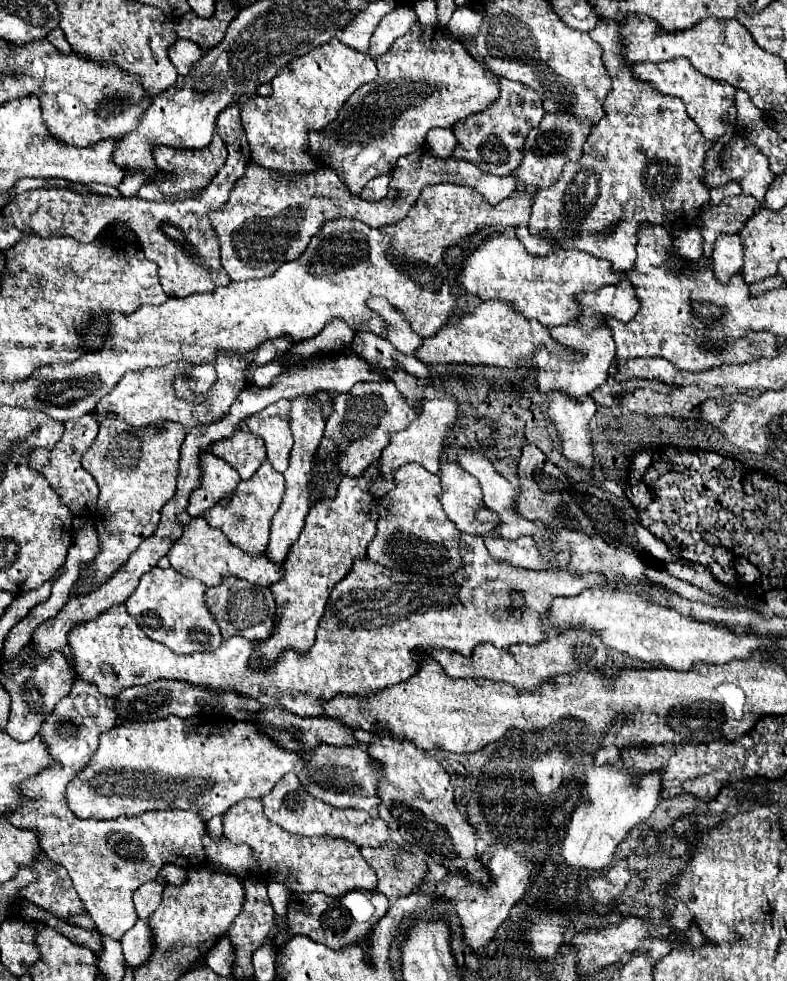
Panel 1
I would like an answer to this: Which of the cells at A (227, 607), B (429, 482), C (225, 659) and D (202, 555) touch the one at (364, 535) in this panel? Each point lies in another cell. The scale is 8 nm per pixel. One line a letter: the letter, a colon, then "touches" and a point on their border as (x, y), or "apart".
A: touches (276, 614)
B: touches (376, 527)
C: touches (319, 618)
D: touches (282, 577)

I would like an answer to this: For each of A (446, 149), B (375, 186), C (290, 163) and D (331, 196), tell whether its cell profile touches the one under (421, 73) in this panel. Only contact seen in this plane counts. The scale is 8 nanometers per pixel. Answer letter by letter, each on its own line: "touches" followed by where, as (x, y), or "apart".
A: touches (433, 128)
B: touches (371, 179)
C: touches (336, 115)
D: touches (340, 179)

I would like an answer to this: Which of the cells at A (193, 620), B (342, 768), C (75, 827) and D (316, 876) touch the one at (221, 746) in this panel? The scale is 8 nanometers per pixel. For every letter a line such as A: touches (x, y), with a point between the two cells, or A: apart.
A: apart
B: touches (307, 760)
C: touches (119, 816)
D: touches (240, 801)

